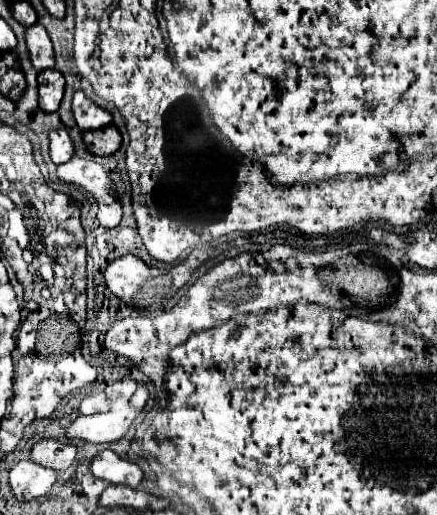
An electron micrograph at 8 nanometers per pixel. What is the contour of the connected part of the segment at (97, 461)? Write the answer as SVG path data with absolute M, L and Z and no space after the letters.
M109 449L97 453L91 459L89 469L91 469L93 477L107 481L107 483L115 483L115 485L137 487L143 479L143 471L135 463L121 459L119 455L115 455Z

